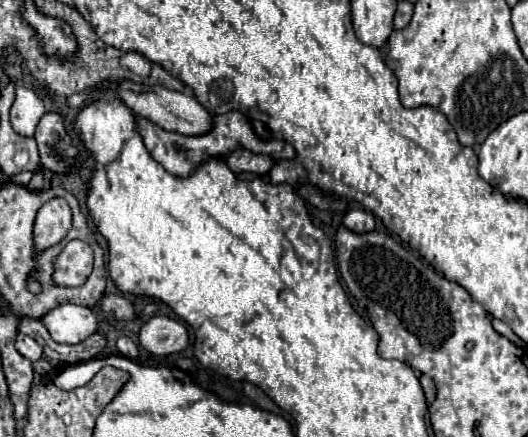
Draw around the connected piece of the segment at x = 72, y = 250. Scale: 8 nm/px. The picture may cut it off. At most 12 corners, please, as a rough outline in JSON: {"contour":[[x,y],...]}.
{"contour":[[75,239],[53,261],[59,287],[83,285],[93,251]]}

